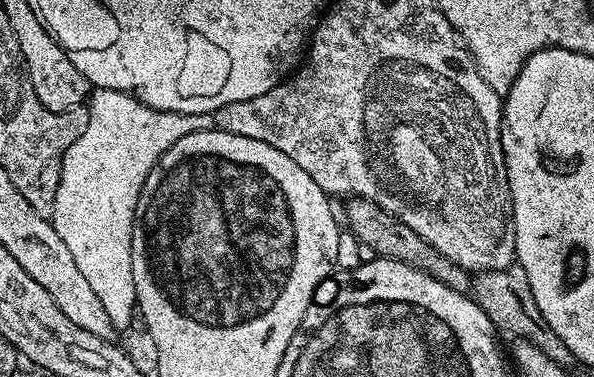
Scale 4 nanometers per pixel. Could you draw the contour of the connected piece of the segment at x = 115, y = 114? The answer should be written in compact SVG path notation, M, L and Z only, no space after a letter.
M96 88L87 100L89 120L87 129L83 129L83 137L67 149L61 166L59 189L55 193L55 205L51 222L55 233L63 237L63 245L75 257L75 265L87 277L95 297L107 309L107 317L111 317L114 328L121 329L135 319L137 311L137 294L135 293L135 277L133 276L133 228L138 218L137 202L141 196L143 185L151 173L151 169L179 141L179 137L187 137L187 133L214 130L212 115L192 115L191 113L175 113L160 111L138 101L136 95L128 95L125 91Z

